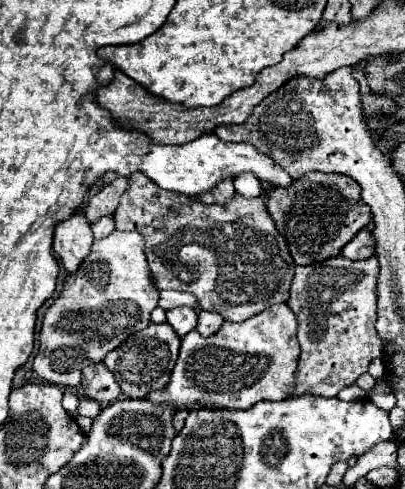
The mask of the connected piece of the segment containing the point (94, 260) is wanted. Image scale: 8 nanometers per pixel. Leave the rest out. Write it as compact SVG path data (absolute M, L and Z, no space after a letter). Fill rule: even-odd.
M119 232L95 240L89 256L77 272L67 274L57 300L47 308L39 332L39 352L33 360L33 372L39 380L77 388L81 370L123 344L131 334L151 322L159 292L149 284L149 266L143 254L143 236L139 232Z

